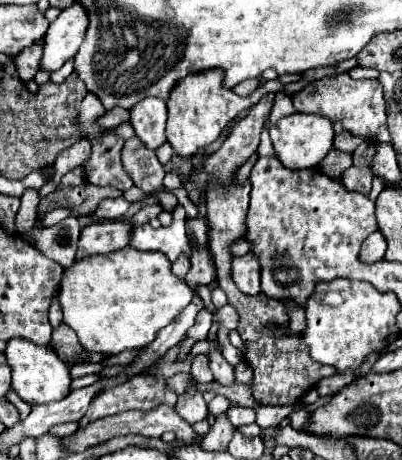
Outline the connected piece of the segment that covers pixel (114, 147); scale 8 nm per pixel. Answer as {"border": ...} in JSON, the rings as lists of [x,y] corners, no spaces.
{"border":[[[103,136],[99,142],[93,142],[91,158],[87,160],[87,180],[97,186],[115,186],[117,190],[129,190],[133,186],[131,178],[121,166],[121,152],[123,138],[117,136]]]}

